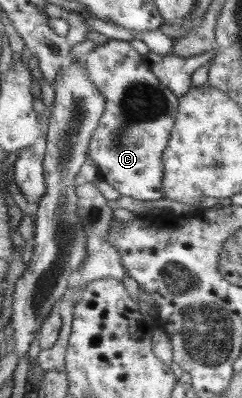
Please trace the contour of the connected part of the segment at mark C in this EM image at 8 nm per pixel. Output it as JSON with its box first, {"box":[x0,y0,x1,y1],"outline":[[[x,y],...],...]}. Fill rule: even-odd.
{"box":[80,40,177,201],"outline":[[[107,40],[102,46],[94,47],[94,50],[82,56],[80,62],[83,63],[90,83],[104,98],[102,114],[87,146],[87,158],[94,161],[98,176],[121,196],[143,201],[162,198],[161,157],[174,124],[177,97],[160,85],[152,75],[146,59],[137,54],[127,42]]]}

